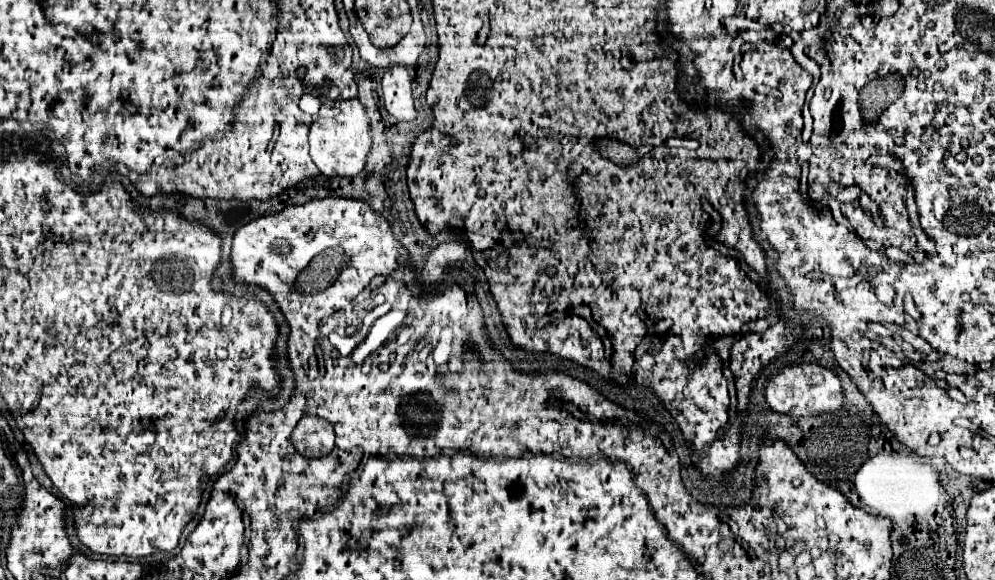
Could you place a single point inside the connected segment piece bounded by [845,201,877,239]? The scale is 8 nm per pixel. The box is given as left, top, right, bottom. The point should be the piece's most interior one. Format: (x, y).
(860, 221)

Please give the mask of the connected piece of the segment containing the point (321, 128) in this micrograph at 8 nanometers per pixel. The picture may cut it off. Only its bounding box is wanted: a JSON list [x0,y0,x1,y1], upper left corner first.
[309,99,371,177]

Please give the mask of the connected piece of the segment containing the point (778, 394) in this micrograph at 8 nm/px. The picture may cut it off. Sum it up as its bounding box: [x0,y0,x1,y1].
[765,363,843,417]

